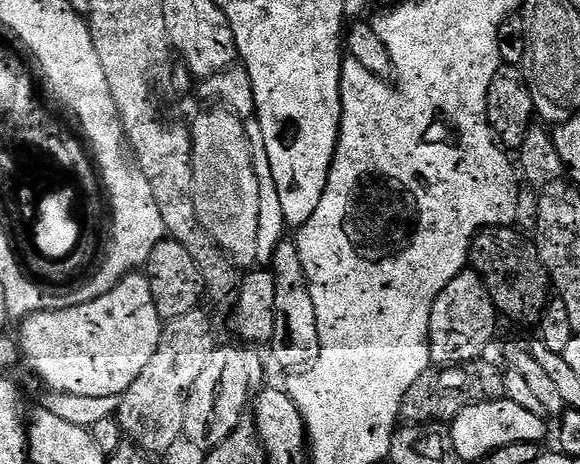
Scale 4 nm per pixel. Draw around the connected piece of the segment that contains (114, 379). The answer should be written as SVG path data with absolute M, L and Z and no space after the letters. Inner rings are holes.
M131 274L123 277L118 285L112 290L108 290L102 297L98 297L92 301L86 301L82 305L74 305L71 308L55 307L55 312L49 310L41 310L33 313L31 316L21 321L22 338L20 337L20 352L23 357L30 359L30 368L47 384L51 393L66 393L68 395L84 395L87 398L108 398L109 396L121 397L122 393L128 390L128 386L132 386L132 382L136 382L136 378L140 378L140 370L144 370L144 366L148 366L148 361L152 359L152 354L156 354L156 346L162 337L164 322L158 316L156 310L156 302L152 302L152 290L150 283L146 280L145 275Z

